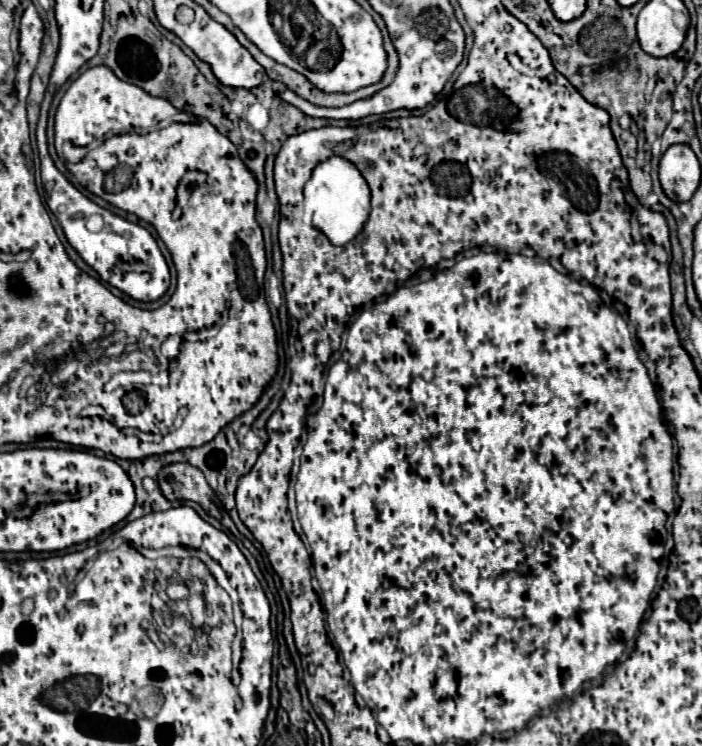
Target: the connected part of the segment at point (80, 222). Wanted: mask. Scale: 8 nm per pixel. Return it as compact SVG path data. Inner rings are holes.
M42 105L40 109L40 121L36 127L36 142L38 151L40 151L40 171L42 171L42 181L54 181L54 191L48 197L48 207L52 209L54 217L58 219L60 227L64 229L64 235L68 239L68 243L80 253L80 257L100 275L102 281L110 283L112 287L124 291L126 295L130 295L136 301L156 301L160 299L170 285L170 271L168 265L164 261L164 255L156 243L156 239L150 235L150 231L146 231L144 227L130 223L114 213L110 213L108 209L102 209L100 205L96 205L94 201L90 201L88 197L84 197L56 167L54 161L48 153L47 143L47 122L48 109L50 105ZM92 215L100 215L104 219L104 227L96 233L86 229L86 221Z

